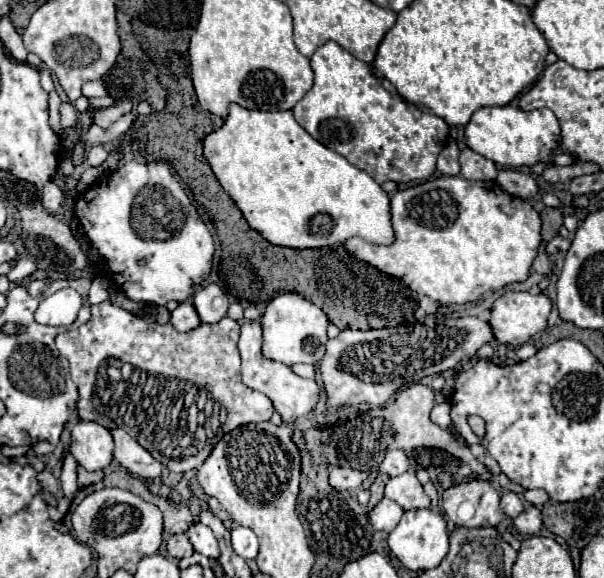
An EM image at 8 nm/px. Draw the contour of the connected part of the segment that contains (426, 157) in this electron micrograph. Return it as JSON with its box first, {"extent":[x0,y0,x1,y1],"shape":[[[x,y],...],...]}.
{"extent":[292,42,448,184],"shape":[[[326,42],[320,48],[316,48],[316,52],[310,56],[310,66],[314,72],[314,86],[298,102],[300,110],[304,112],[298,112],[298,104],[292,108],[292,112],[296,122],[304,130],[308,130],[308,134],[314,140],[344,156],[352,166],[364,170],[378,184],[386,180],[394,180],[396,184],[420,182],[420,180],[428,180],[434,174],[436,158],[448,138],[448,124],[442,118],[422,112],[414,104],[394,98],[388,90],[382,88],[380,80],[372,74],[370,64],[354,58],[348,50],[344,50],[336,42]]]}

